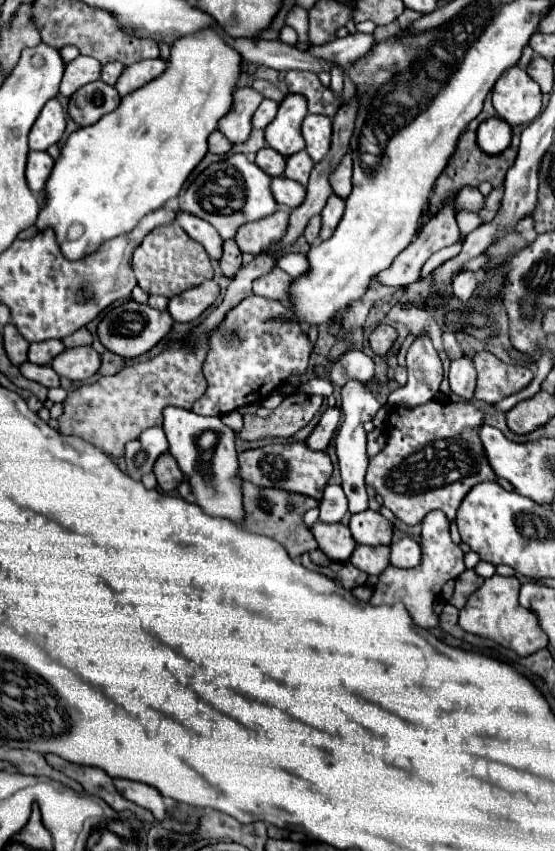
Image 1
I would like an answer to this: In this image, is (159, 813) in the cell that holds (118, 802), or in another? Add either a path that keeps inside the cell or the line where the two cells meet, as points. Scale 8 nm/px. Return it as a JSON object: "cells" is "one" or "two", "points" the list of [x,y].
{"cells":"two","points":[[114,780],[113,783],[117,791],[127,801],[153,814],[155,823]]}

